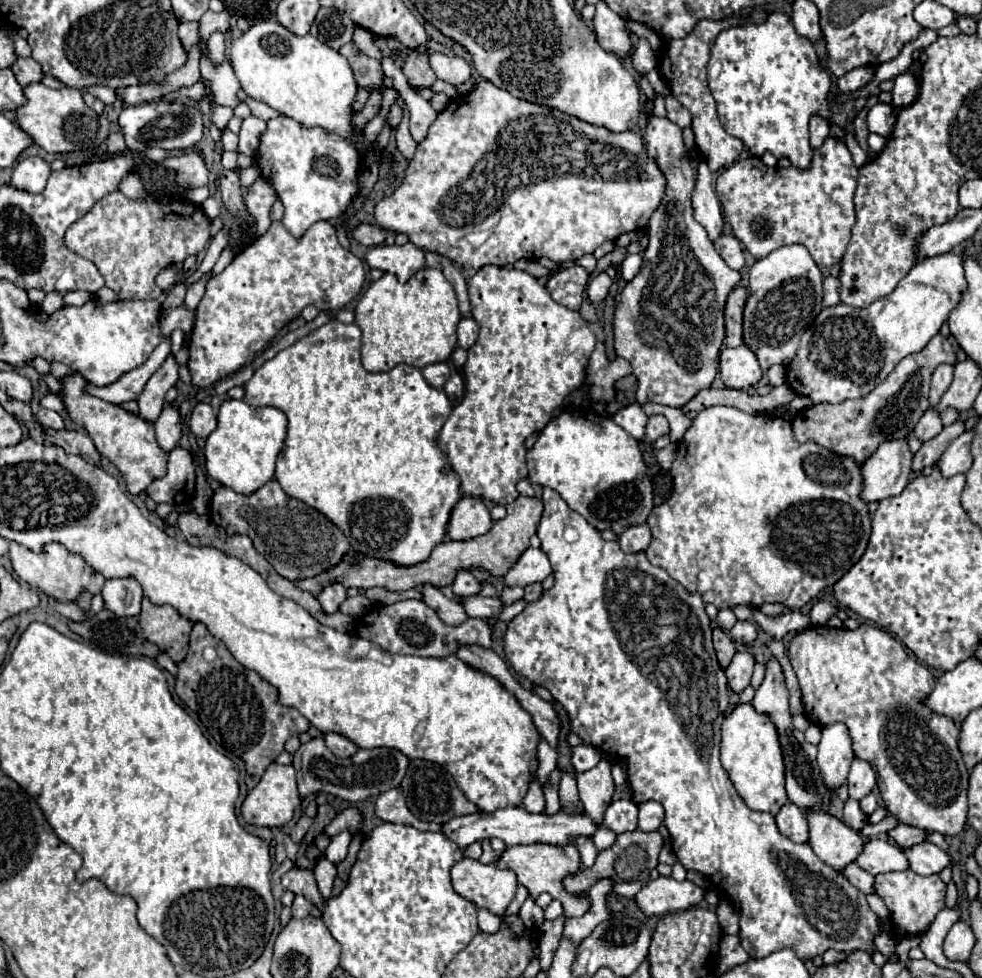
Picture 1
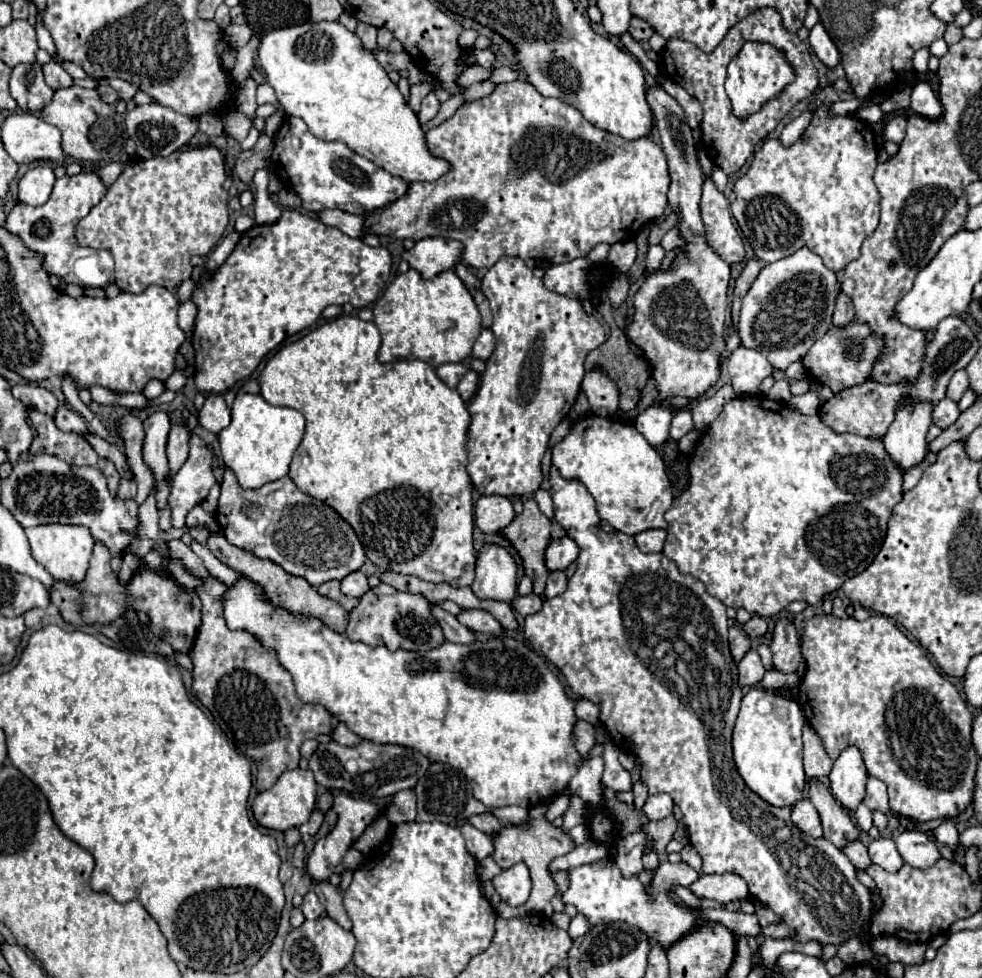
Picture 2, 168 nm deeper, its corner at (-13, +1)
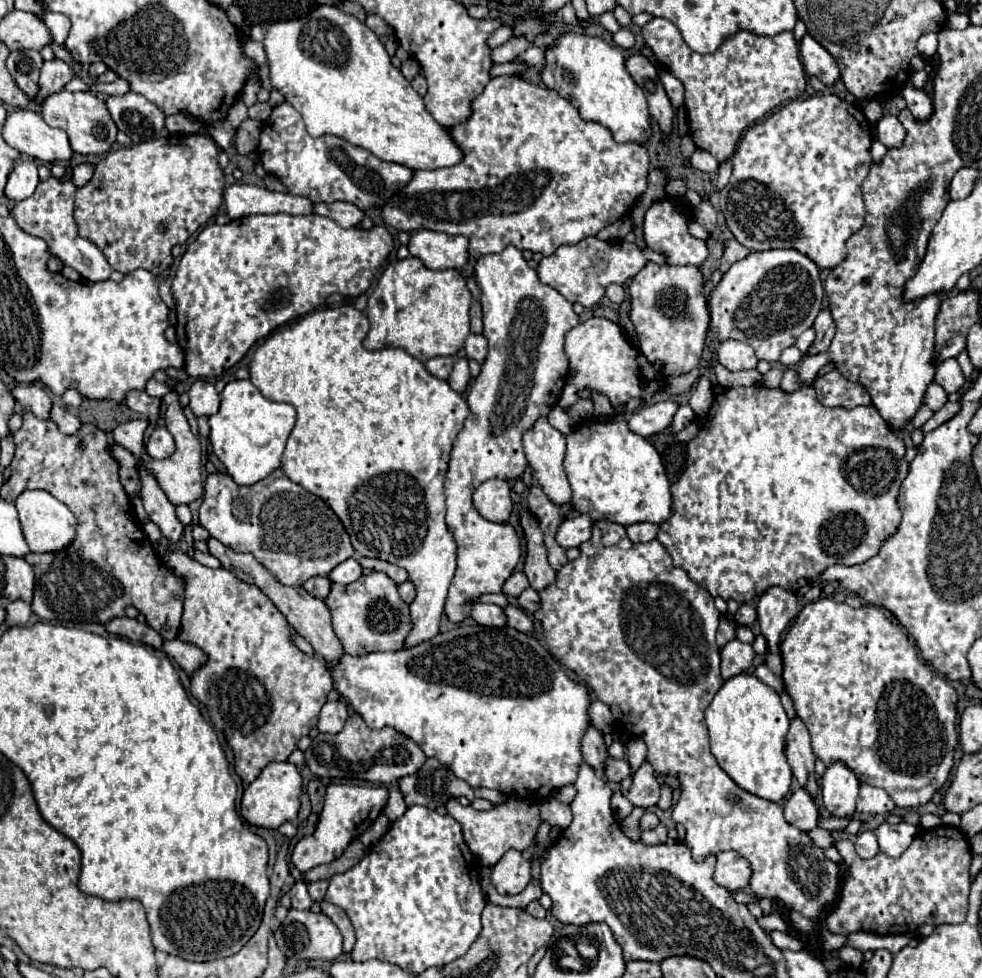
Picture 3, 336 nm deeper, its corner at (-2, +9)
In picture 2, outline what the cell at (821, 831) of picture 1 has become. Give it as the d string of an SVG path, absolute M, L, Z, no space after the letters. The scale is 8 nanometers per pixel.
M812 781L810 783L810 801L814 803L814 807L820 813L824 837L828 841L832 841L838 849L842 849L850 841L858 839L858 835L860 835L858 827L852 823L846 809L840 803L836 803L834 795L830 793L830 789L826 785Z

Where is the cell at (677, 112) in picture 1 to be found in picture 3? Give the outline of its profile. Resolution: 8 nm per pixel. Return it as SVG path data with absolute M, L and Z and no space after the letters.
M659 71L659 79L661 79L661 83L663 83L663 87L665 87L665 91L667 91L667 95L669 95L671 103L673 103L673 107L679 109L685 103L683 83L677 77L673 77L669 71Z

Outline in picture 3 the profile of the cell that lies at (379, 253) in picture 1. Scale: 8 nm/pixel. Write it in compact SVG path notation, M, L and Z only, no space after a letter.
M417 231L409 239L409 253L423 261L427 269L459 269L467 263L467 237L435 231Z

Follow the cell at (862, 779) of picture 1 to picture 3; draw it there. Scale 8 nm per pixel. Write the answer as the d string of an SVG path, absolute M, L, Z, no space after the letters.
M861 783L859 787L859 799L857 799L857 811L865 811L865 813L891 813L895 809L895 803L891 801L891 797L873 785Z

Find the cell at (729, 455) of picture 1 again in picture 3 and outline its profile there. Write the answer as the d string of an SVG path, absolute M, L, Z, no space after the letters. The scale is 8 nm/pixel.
M765 385L737 387L727 389L715 395L715 401L709 409L707 421L699 435L687 445L687 467L679 481L671 485L673 497L673 513L671 517L659 525L657 541L669 551L673 557L673 565L687 571L687 575L707 589L713 597L723 597L725 601L735 599L737 603L751 603L761 597L771 587L781 587L789 593L797 591L799 579L815 579L831 565L857 565L865 563L873 555L879 553L883 541L895 533L901 523L901 511L897 507L897 493L907 477L909 463L903 459L905 443L885 425L875 407L857 407L857 409L829 409L823 407L813 393L813 387L799 389L795 393L785 393L781 389L769 389Z

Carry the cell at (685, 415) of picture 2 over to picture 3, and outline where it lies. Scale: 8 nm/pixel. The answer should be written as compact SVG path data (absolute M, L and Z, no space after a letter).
M685 403L685 405L679 405L679 409L677 409L677 413L673 415L673 421L671 421L673 433L679 433L683 427L687 427L693 417L695 417L695 415L693 415L693 409L691 409L687 403Z

